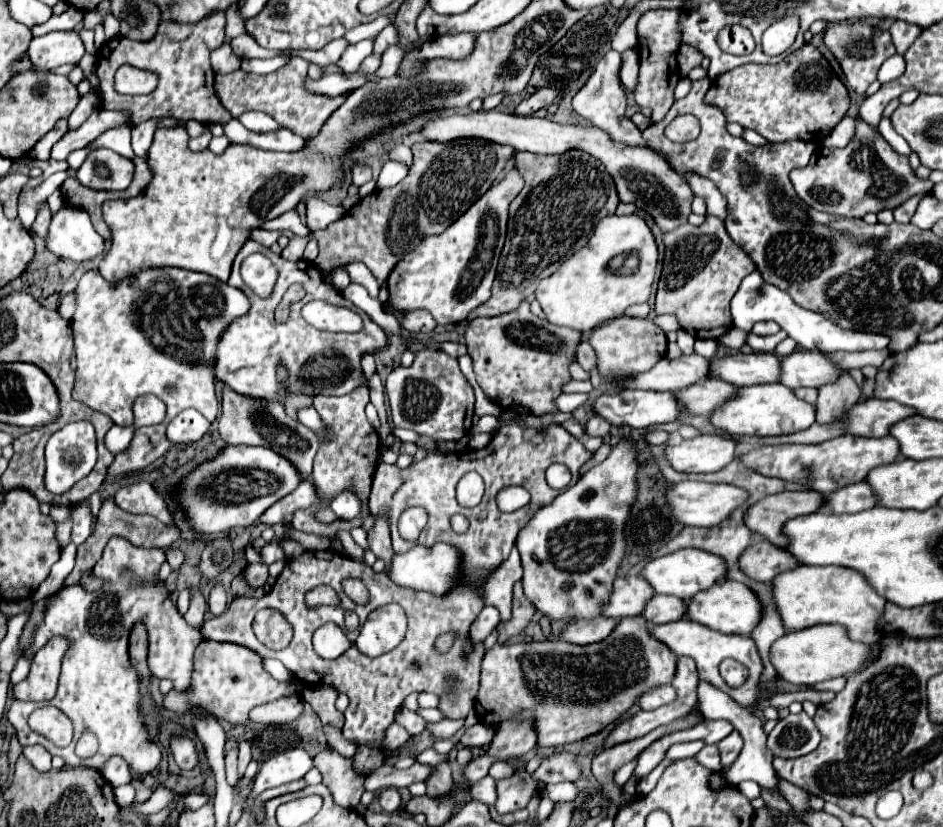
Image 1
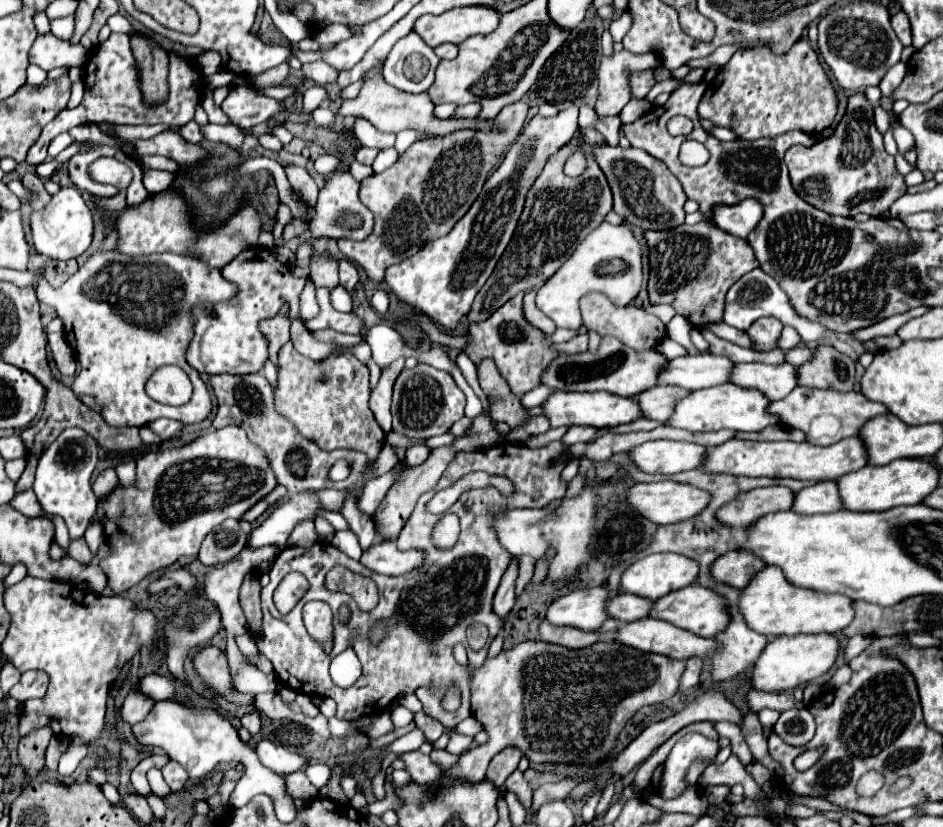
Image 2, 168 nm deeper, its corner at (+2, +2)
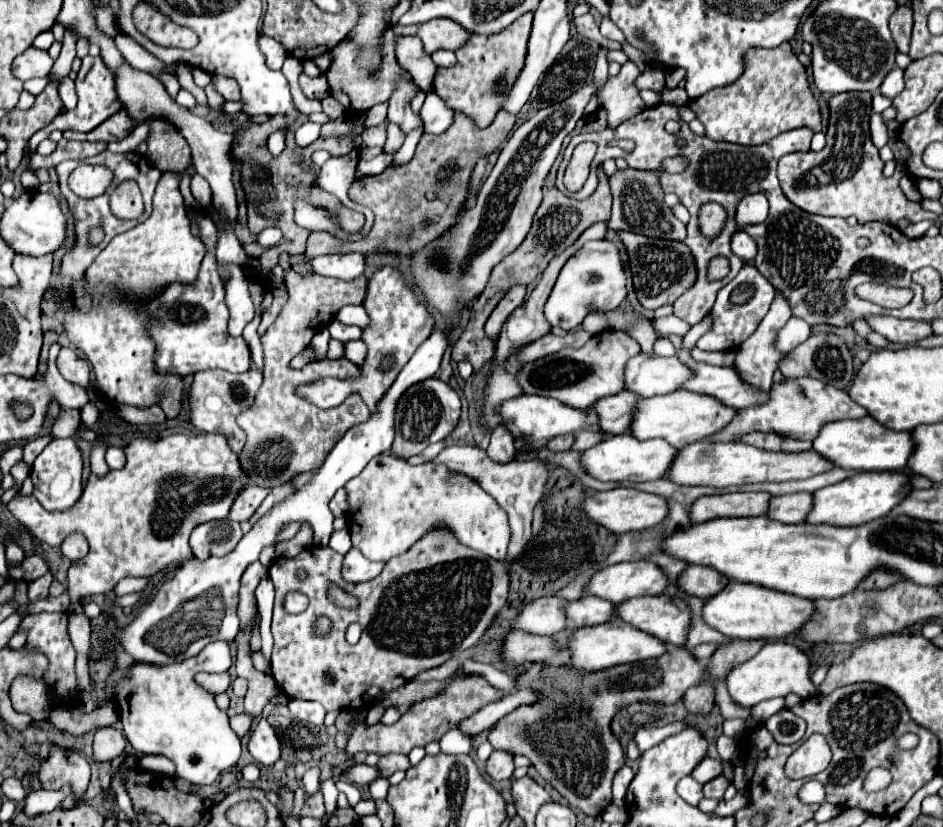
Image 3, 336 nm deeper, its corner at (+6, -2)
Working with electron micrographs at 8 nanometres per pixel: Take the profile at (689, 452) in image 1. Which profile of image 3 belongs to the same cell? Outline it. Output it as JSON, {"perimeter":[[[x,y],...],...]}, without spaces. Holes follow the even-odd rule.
{"perimeter":[[[622,433],[622,435],[612,435],[606,437],[604,441],[600,441],[598,445],[594,445],[592,449],[584,451],[582,455],[582,465],[584,469],[600,479],[600,481],[654,481],[654,479],[662,479],[668,475],[668,467],[672,467],[672,459],[676,457],[676,451],[668,441],[664,439],[648,439],[648,441],[640,441],[634,435]]]}

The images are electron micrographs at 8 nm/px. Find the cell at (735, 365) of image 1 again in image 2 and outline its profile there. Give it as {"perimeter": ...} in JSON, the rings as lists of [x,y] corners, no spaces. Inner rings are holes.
{"perimeter":[[[700,353],[696,357],[684,355],[666,363],[658,375],[658,383],[688,391],[714,387],[716,383],[728,381],[728,367],[732,367],[732,361],[726,357],[716,357],[710,353]]]}

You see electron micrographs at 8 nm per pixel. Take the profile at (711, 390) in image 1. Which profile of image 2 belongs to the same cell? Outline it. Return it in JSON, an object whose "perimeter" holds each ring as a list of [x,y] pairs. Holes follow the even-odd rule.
{"perimeter":[[[654,385],[648,391],[638,393],[634,399],[640,403],[640,411],[646,419],[664,421],[668,415],[672,415],[672,403],[680,399],[680,395],[686,395],[688,391],[680,391],[680,387],[664,387]]]}

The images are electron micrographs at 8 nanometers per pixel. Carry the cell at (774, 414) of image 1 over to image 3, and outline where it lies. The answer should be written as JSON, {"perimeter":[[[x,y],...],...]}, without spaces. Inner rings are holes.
{"perimeter":[[[680,389],[668,395],[642,399],[636,407],[636,415],[630,429],[632,429],[632,435],[640,441],[660,437],[660,439],[666,439],[676,449],[680,449],[694,441],[702,441],[704,437],[712,433],[718,433],[720,429],[730,425],[736,415],[738,415],[736,407],[728,407],[720,403],[718,399],[712,399],[712,395],[696,395],[692,391]]]}

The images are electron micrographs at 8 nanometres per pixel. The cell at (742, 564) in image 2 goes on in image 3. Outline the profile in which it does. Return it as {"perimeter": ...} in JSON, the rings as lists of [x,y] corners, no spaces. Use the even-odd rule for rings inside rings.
{"perimeter":[[[688,565],[688,569],[680,575],[678,581],[688,595],[698,595],[702,599],[720,593],[728,585],[728,579],[724,579],[724,575],[716,575],[712,567],[696,567],[696,565]]]}

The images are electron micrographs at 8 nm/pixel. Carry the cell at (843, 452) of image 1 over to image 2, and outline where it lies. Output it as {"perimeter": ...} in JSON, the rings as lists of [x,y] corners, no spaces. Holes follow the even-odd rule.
{"perimeter":[[[858,437],[842,439],[834,445],[820,447],[808,441],[744,441],[730,439],[706,451],[702,461],[702,471],[744,475],[744,477],[792,477],[792,479],[812,479],[812,481],[836,481],[838,477],[858,471],[866,465],[866,449]]]}

